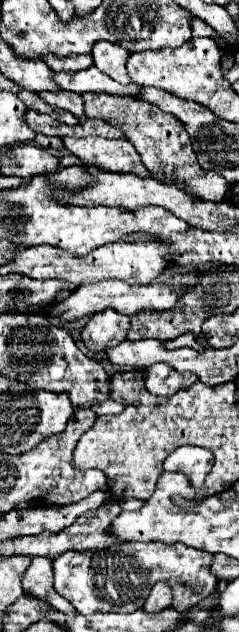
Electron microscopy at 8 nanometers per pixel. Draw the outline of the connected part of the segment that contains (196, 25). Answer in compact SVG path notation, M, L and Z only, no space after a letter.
M193 17L191 19L191 29L193 29L193 35L201 35L201 37L209 37L209 35L215 35L215 31L199 17Z

